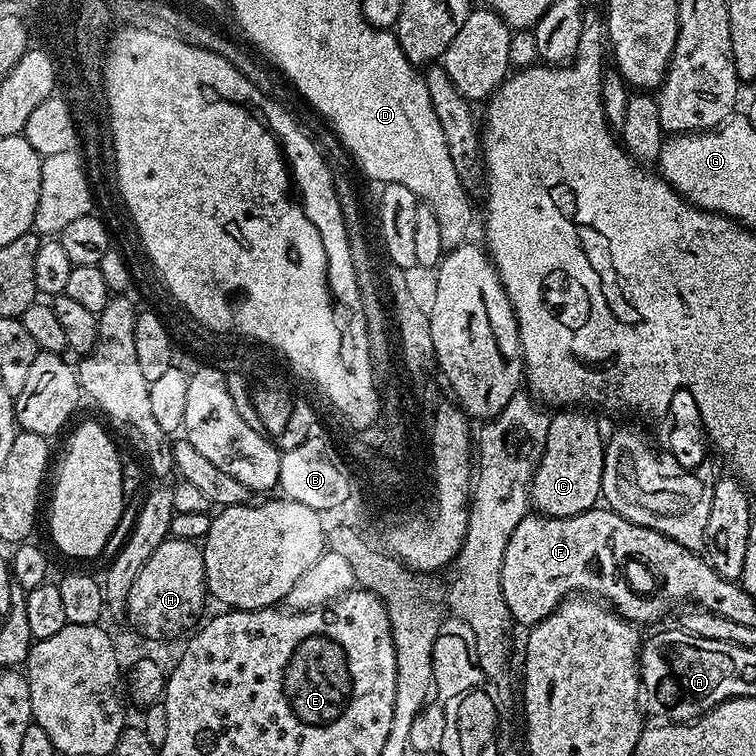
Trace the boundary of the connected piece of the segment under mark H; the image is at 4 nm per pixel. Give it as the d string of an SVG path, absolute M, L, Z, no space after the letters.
M169 538L146 558L142 570L138 570L138 578L134 578L134 586L130 586L126 620L152 640L168 640L179 632L187 633L197 623L196 615L203 610L204 600L206 585L201 545Z

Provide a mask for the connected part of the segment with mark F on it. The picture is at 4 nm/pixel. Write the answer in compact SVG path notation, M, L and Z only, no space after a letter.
M607 506L591 508L577 516L558 518L557 516L542 516L527 514L514 526L514 534L510 534L510 542L506 542L506 554L502 558L500 577L502 578L502 594L508 607L508 612L517 625L531 626L546 618L565 598L573 594L587 594L607 602L624 620L630 620L637 626L652 624L670 612L670 606L659 594L639 596L628 585L624 577L625 565L615 561L611 553L611 545L616 543L623 534L630 531L628 521Z

